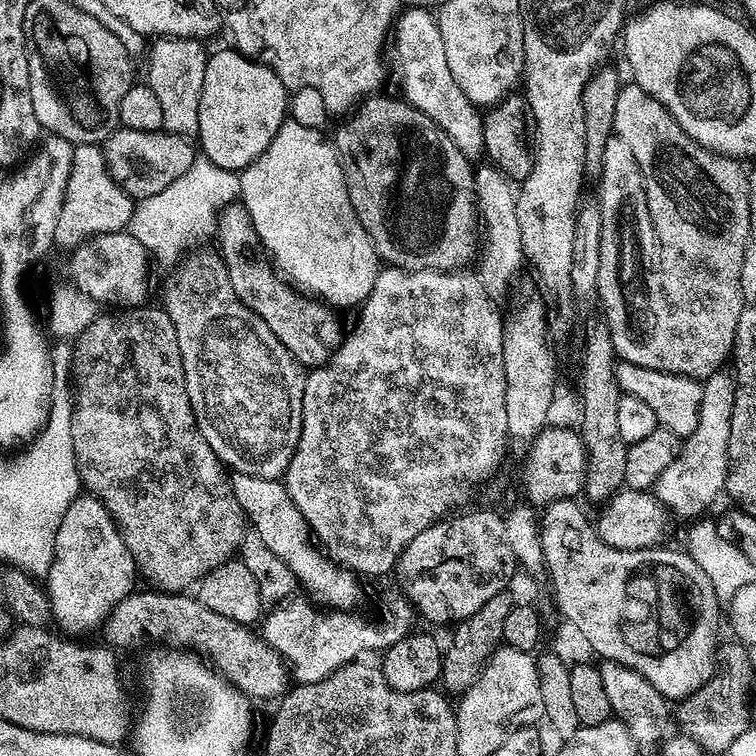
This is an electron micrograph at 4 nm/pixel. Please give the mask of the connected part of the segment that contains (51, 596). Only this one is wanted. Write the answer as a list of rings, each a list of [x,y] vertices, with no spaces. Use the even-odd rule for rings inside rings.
[[[81,494],[75,496],[70,502],[70,510],[66,510],[65,516],[62,517],[62,526],[58,526],[58,538],[54,542],[54,562],[50,566],[48,575],[46,577],[46,591],[48,599],[52,602],[52,615],[55,621],[59,622],[66,628],[92,628],[101,625],[107,619],[109,613],[112,612],[114,606],[118,606],[118,602],[122,602],[122,598],[126,598],[137,587],[138,569],[134,558],[130,554],[130,550],[124,541],[124,535],[120,532],[119,525],[116,524],[116,519],[108,512],[106,505],[100,500],[98,496],[91,494]]]

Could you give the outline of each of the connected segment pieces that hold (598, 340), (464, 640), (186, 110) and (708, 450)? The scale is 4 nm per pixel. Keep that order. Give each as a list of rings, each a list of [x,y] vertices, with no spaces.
[[[596,314],[583,321],[584,353],[580,356],[580,425],[578,431],[588,451],[589,470],[584,480],[583,495],[603,502],[624,487],[626,454],[628,445],[622,442],[618,430],[618,398],[622,395],[616,381],[618,357],[614,350],[614,338],[610,338],[610,326],[603,315]]]
[[[507,591],[498,593],[494,598],[490,598],[490,602],[486,602],[486,606],[474,610],[470,618],[459,621],[451,629],[452,641],[443,649],[444,665],[439,678],[445,693],[456,698],[463,696],[466,690],[470,690],[470,686],[474,686],[474,682],[478,682],[482,670],[488,665],[489,658],[501,647],[504,638],[502,630],[514,603],[513,597],[510,598],[508,595]]]
[[[161,36],[153,39],[151,44],[147,49],[149,52],[146,82],[150,86],[150,90],[154,90],[154,95],[158,97],[158,103],[162,106],[163,131],[189,138],[195,137],[199,130],[198,110],[205,81],[206,64],[210,55],[209,49],[204,49],[200,40],[187,40],[181,36]]]
[[[721,370],[703,381],[702,410],[698,430],[690,434],[682,444],[678,458],[662,470],[654,495],[669,513],[676,516],[700,518],[716,500],[716,495],[724,492],[724,480],[728,476],[728,447],[730,446],[730,418],[734,410],[736,385],[731,375]]]

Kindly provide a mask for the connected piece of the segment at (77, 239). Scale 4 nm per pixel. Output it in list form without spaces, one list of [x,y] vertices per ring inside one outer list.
[[[98,144],[75,145],[74,162],[70,166],[70,178],[62,198],[62,211],[58,213],[58,226],[54,229],[56,244],[70,250],[91,236],[125,231],[133,220],[134,201],[112,177],[103,147]]]

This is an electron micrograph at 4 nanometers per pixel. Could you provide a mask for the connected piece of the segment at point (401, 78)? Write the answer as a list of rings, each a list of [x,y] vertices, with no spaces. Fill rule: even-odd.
[[[407,7],[397,17],[386,50],[386,62],[391,76],[393,74],[402,90],[403,99],[426,114],[426,118],[430,118],[433,124],[440,127],[454,141],[458,150],[474,158],[484,152],[483,117],[477,105],[473,104],[470,98],[466,98],[466,94],[462,94],[462,86],[454,82],[454,74],[450,74],[450,66],[446,66],[446,46],[442,42],[440,21],[429,9]]]

